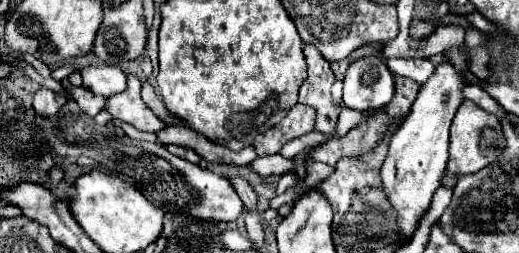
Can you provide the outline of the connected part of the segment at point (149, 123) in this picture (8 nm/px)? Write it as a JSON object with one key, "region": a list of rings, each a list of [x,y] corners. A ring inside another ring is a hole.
{"region":[[[130,75],[126,91],[110,97],[106,101],[106,109],[112,113],[114,119],[130,123],[130,125],[134,125],[140,131],[158,133],[158,131],[166,129],[168,125],[142,101],[140,87],[142,87],[140,79]]]}

